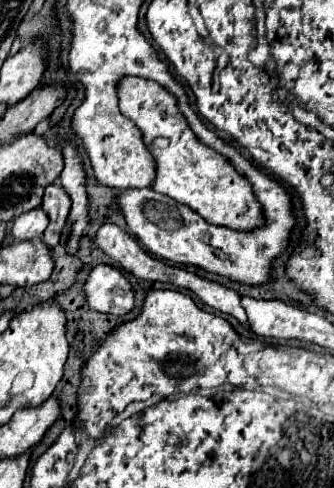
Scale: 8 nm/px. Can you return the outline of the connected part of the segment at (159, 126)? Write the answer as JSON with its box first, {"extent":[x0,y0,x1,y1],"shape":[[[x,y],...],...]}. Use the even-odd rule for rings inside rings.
{"extent":[117,76,263,230],"shape":[[[125,76],[119,80],[117,88],[119,110],[143,132],[143,142],[155,158],[155,180],[151,184],[155,192],[161,192],[179,204],[193,208],[211,224],[229,226],[235,230],[251,230],[263,222],[259,202],[255,200],[249,182],[239,176],[239,172],[235,172],[219,152],[197,140],[197,136],[187,126],[185,116],[177,110],[175,98],[165,92],[163,86],[153,80]],[[155,138],[167,138],[169,146],[152,148],[151,142]]]}

